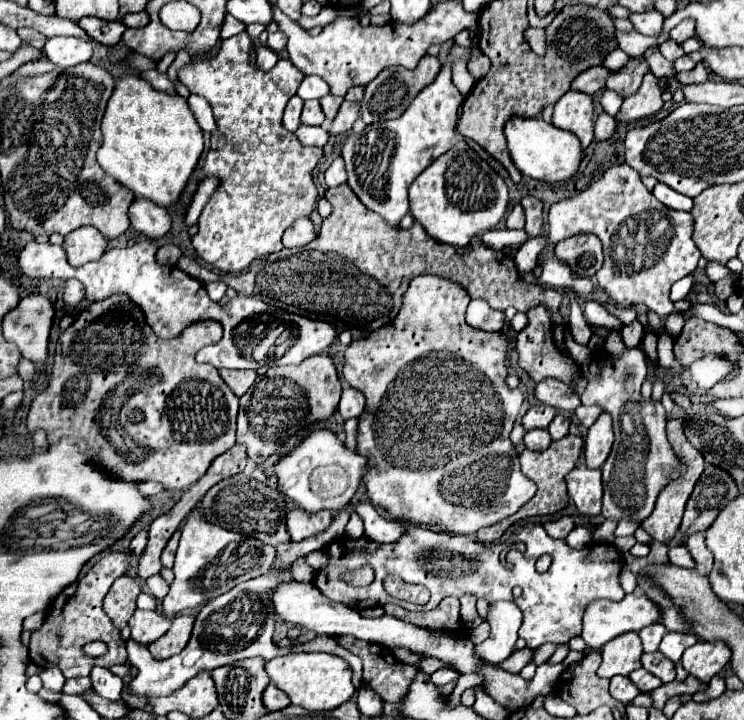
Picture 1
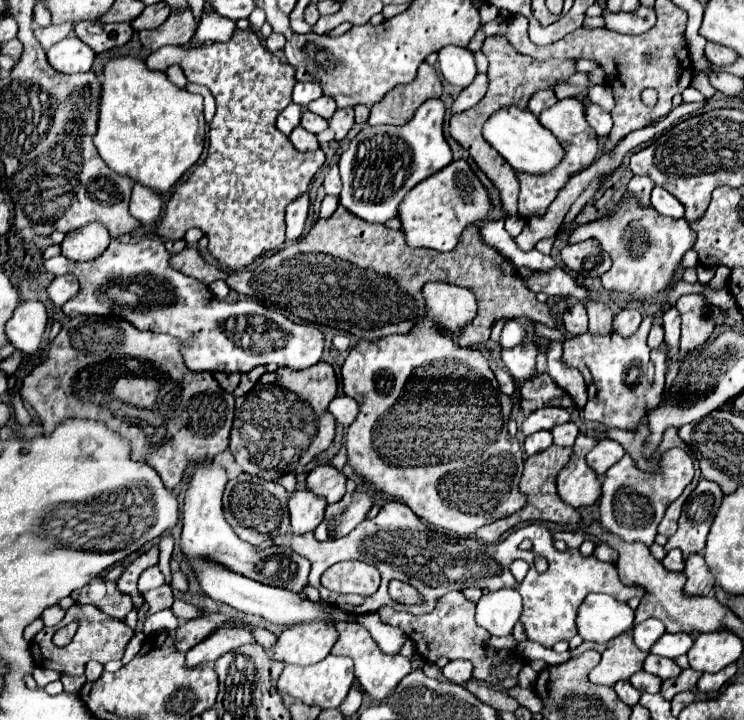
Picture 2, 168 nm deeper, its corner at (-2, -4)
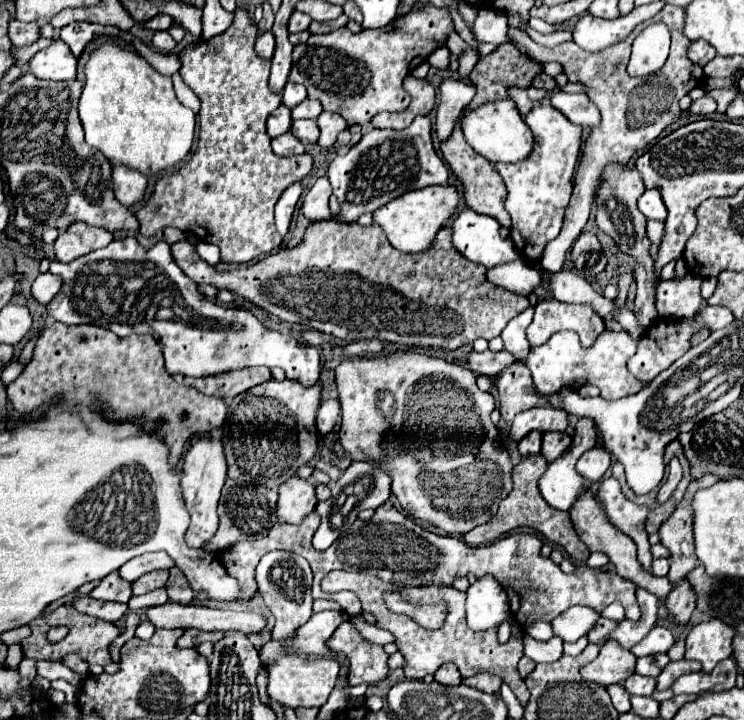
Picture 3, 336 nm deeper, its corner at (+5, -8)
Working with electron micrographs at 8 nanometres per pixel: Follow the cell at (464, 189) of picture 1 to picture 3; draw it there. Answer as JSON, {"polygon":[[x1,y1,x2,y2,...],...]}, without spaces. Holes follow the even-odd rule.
{"polygon":[[427,186,423,190,411,190,403,196,387,202,373,212,373,222,381,226,389,244,401,252,423,252,433,242,437,228,441,228,455,212,459,204,459,194,453,186]]}

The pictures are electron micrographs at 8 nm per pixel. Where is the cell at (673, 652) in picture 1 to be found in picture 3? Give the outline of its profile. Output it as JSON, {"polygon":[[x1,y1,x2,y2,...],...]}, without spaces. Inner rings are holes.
{"polygon":[[655,626,653,632,649,632,639,644,635,644,631,648,631,652,639,658,639,656,649,656,649,654,665,654,671,646,673,646,675,638,671,636,671,632,663,626]]}

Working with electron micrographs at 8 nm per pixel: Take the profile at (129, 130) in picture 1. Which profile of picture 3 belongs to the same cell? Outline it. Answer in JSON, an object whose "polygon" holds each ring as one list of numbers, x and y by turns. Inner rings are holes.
{"polygon":[[111,40,91,52,85,76,87,80,79,98,85,140,113,164,111,182,115,198,129,208,143,200,147,188,145,176,173,168,189,154,195,136,195,114,177,100,169,76,159,74,137,52,125,50,125,46]]}

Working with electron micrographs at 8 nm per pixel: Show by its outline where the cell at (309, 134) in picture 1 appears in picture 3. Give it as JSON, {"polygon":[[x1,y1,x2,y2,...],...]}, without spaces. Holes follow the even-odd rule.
{"polygon":[[291,132,283,134,283,136,277,136,271,140,271,148,277,156,295,156,295,154,303,154,305,152,305,146,291,136]]}

